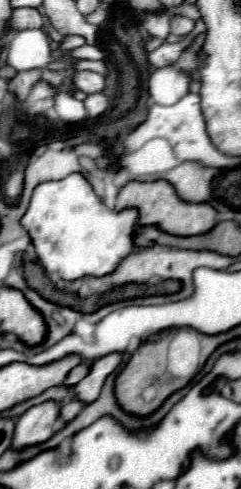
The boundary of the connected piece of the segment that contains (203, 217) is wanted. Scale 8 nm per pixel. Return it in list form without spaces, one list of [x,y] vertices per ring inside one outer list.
[[[165,180],[159,182],[129,182],[127,186],[121,188],[115,210],[125,210],[125,208],[137,208],[139,210],[139,224],[147,226],[153,224],[161,228],[167,234],[175,236],[197,236],[197,234],[207,234],[215,224],[215,208],[211,204],[187,204],[185,200],[179,200],[175,196],[175,188],[167,184]]]

